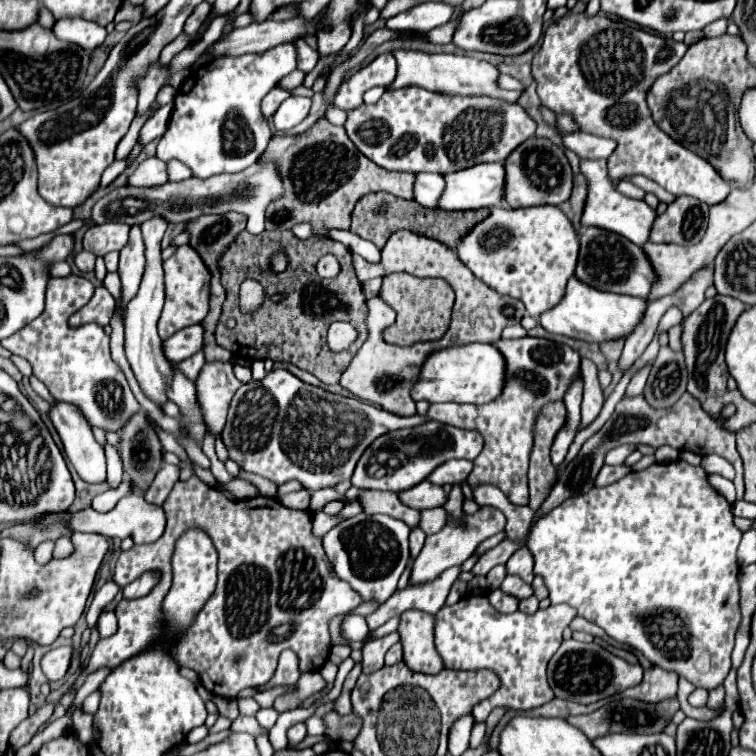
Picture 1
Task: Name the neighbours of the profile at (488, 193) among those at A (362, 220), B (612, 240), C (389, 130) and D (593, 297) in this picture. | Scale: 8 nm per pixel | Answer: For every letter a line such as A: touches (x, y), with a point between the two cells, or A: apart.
A: touches (464, 210)
B: apart
C: touches (472, 165)
D: apart

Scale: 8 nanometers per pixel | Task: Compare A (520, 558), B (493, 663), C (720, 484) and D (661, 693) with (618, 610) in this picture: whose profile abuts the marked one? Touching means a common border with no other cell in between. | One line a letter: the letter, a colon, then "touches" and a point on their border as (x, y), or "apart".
A: touches (532, 558)
B: touches (567, 605)
C: touches (718, 491)
D: touches (663, 668)

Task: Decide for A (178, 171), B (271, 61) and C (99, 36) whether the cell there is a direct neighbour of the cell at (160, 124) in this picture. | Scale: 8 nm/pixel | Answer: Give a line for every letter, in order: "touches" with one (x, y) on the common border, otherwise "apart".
A: apart
B: touches (167, 124)
C: apart

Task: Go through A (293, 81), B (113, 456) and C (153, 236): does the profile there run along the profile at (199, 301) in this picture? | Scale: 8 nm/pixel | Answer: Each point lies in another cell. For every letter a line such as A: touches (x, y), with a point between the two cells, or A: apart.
A: apart
B: apart
C: touches (163, 304)

